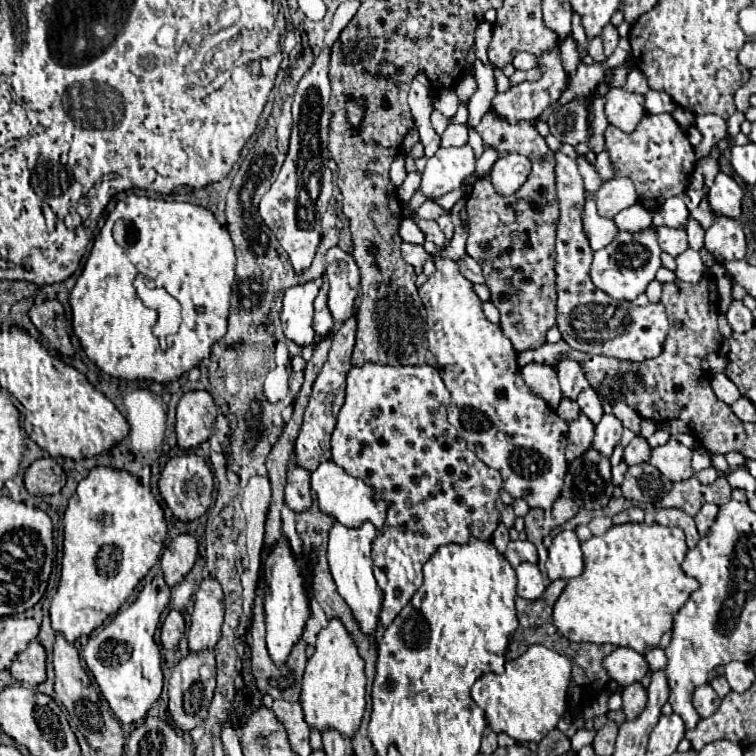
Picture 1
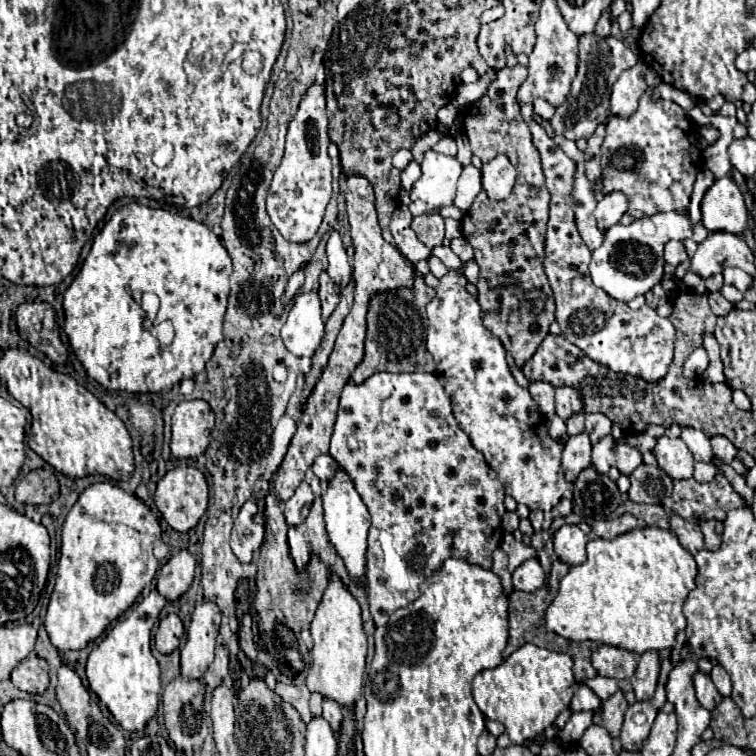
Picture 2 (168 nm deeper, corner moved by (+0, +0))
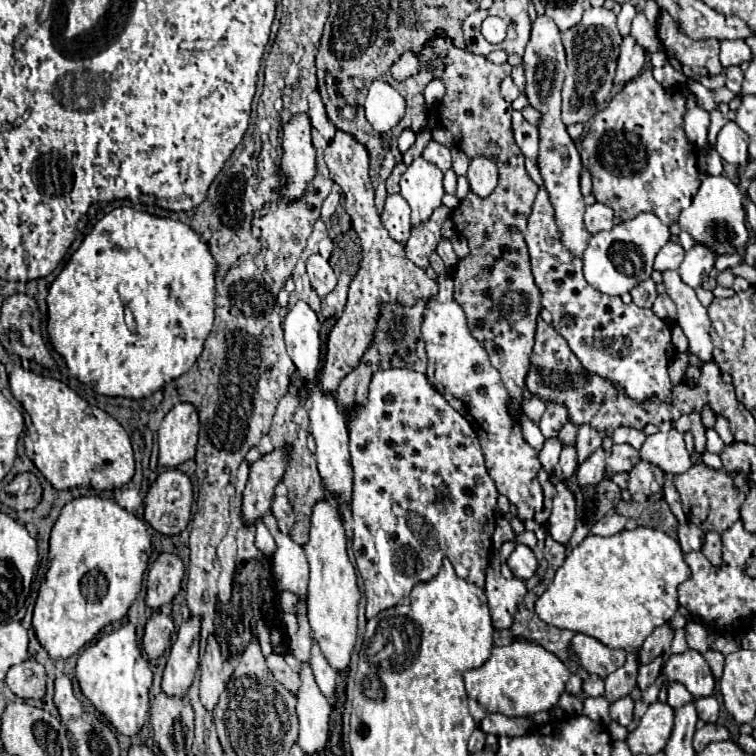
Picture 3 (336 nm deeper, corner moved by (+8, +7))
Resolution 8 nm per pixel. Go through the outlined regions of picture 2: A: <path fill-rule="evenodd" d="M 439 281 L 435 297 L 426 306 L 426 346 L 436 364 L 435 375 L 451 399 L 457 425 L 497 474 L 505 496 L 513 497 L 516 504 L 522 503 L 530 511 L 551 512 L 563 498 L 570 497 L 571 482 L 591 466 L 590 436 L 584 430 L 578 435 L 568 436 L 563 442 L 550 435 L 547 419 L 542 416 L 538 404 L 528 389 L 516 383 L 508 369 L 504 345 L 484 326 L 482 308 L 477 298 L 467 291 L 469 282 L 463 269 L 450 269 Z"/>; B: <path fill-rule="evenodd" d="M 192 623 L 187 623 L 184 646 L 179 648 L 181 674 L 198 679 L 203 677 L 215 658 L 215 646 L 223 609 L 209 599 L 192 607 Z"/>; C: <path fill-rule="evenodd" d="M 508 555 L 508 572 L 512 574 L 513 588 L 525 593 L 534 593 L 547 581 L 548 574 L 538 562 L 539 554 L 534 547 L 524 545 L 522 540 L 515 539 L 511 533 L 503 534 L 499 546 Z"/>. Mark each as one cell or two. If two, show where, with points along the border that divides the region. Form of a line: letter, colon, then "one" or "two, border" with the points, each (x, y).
A: two, border (565, 442), (561, 452), (560, 465), (564, 476), (570, 482)
B: one
C: two, border (536, 558), (524, 560), (510, 573)

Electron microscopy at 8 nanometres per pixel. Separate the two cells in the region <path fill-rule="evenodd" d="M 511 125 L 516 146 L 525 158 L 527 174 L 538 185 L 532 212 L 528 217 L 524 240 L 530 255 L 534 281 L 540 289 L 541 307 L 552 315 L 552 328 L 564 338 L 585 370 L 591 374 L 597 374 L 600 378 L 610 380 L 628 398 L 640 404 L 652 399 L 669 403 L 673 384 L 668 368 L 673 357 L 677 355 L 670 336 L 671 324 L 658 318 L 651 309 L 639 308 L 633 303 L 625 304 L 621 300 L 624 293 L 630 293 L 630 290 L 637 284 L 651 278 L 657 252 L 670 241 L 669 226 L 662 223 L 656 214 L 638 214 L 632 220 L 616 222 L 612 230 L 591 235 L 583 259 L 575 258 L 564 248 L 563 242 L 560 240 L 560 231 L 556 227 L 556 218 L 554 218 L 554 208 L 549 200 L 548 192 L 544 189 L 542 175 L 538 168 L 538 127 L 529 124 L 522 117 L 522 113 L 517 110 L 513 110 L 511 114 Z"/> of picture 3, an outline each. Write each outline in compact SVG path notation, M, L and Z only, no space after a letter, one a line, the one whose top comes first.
M517 110L511 114L511 125L516 146L525 158L527 174L538 185L524 240L534 281L540 289L541 307L552 315L552 328L564 338L585 370L610 380L628 398L640 404L652 399L669 403L673 384L668 368L677 355L670 336L671 324L658 318L651 309L625 304L621 297L602 294L586 282L583 259L575 258L564 248L554 208L544 189L537 164L538 127L529 124Z
M641 213L632 220L618 221L612 230L591 235L583 254L583 274L586 282L607 296L623 296L640 282L651 278L654 259L670 241L669 226L656 214Z

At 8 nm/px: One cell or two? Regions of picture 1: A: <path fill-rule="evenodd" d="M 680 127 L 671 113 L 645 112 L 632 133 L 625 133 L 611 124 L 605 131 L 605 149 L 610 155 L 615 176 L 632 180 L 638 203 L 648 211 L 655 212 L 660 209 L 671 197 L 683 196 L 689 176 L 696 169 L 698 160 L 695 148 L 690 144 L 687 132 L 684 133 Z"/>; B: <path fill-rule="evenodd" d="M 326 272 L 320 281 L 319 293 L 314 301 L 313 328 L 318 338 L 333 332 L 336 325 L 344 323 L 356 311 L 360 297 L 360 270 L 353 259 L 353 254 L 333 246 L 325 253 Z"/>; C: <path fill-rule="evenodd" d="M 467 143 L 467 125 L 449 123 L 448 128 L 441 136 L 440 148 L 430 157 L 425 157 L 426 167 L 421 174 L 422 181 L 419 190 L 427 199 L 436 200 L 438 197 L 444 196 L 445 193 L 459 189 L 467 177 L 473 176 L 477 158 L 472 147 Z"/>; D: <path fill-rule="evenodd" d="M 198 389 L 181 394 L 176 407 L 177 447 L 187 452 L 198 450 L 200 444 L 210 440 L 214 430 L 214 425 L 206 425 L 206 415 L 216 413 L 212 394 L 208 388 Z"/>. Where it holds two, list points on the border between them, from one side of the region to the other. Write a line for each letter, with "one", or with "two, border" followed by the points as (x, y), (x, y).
A: one
B: two, border (325, 277), (328, 281), (327, 306), (336, 324)
C: two, border (467, 144), (448, 147), (440, 146)
D: one

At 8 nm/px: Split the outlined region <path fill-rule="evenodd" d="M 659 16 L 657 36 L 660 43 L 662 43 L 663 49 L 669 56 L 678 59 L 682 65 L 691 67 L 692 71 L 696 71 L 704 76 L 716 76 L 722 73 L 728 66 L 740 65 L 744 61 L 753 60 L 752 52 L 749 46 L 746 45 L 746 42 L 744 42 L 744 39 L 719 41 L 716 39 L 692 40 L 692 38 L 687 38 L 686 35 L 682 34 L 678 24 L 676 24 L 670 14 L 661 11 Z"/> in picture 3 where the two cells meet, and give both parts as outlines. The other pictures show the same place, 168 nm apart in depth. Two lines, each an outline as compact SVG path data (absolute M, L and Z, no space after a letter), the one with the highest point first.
M667 12L659 15L657 36L669 56L675 57L682 65L704 76L716 76L723 72L719 61L719 41L716 39L692 40L682 34L674 18Z
M744 39L719 40L719 61L723 70L728 66L740 65L747 60L753 60L753 56Z

